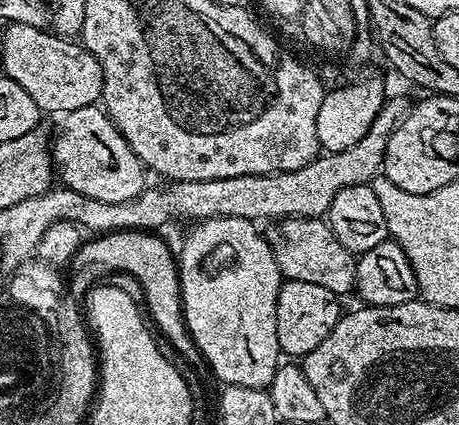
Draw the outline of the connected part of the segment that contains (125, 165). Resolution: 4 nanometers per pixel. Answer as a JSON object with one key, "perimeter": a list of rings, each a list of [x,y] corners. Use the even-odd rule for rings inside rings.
{"perimeter":[[[91,104],[63,113],[60,137],[51,141],[52,162],[63,187],[103,204],[130,202],[144,191],[146,169],[103,107]]]}

